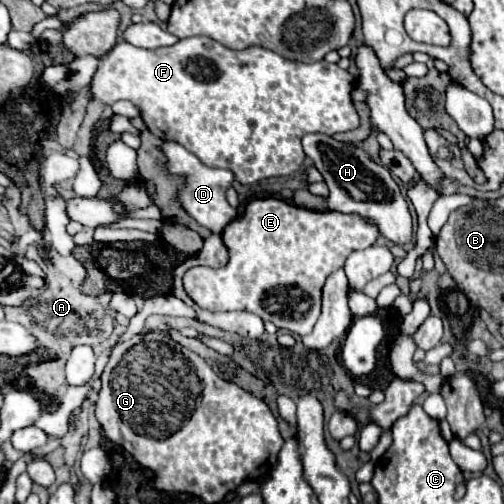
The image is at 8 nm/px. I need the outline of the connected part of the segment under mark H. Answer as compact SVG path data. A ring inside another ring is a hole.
M306 134L302 138L302 146L308 158L312 158L314 166L322 172L324 182L328 184L328 208L338 212L354 212L362 218L370 218L378 224L380 234L386 236L390 242L404 246L414 238L412 232L412 218L408 212L408 204L400 194L398 184L392 180L388 168L374 164L364 150L356 148L354 144L344 144L334 140L326 134Z

